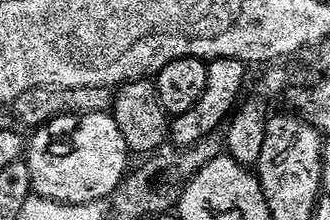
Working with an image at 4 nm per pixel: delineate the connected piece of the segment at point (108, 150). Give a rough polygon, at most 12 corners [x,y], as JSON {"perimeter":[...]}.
{"perimeter":[[110,113],[55,117],[29,138],[33,192],[113,198],[132,154]]}

